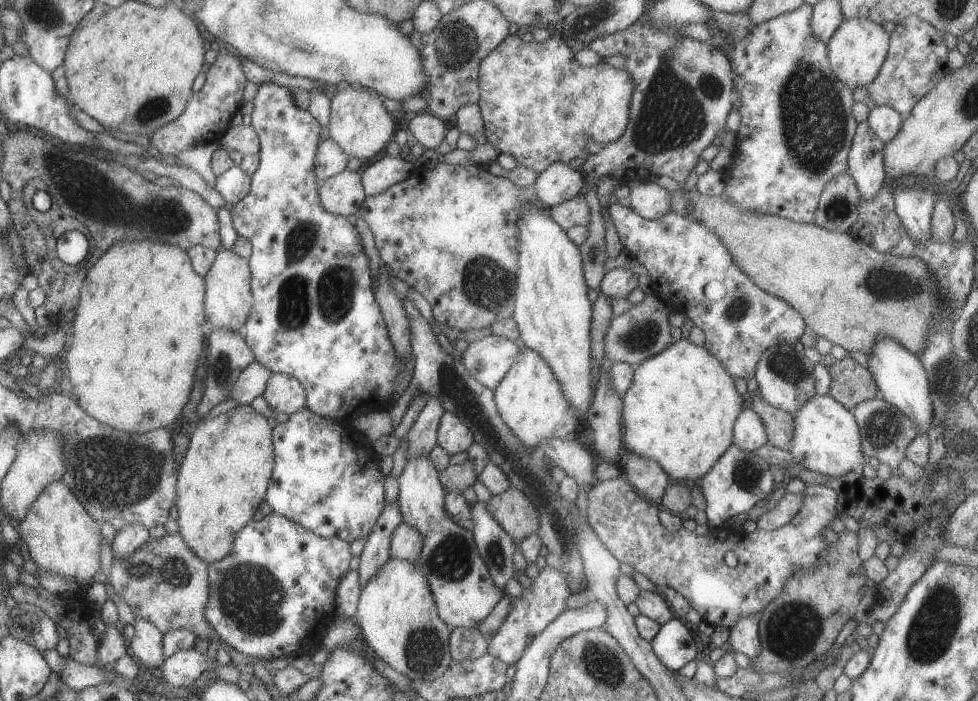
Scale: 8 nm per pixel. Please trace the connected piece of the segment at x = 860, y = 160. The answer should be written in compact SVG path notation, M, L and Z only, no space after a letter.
M868 121L858 123L849 152L848 170L864 200L872 200L888 184L883 157L884 145L874 134Z

